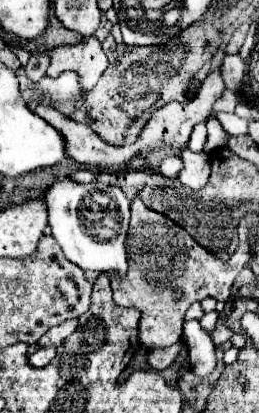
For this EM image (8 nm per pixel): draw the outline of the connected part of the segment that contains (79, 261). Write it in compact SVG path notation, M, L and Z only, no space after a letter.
M71 179L55 181L45 195L49 209L49 227L55 241L61 245L67 261L83 271L115 273L125 277L129 271L125 237L129 229L129 199L119 187L99 181L75 183Z

